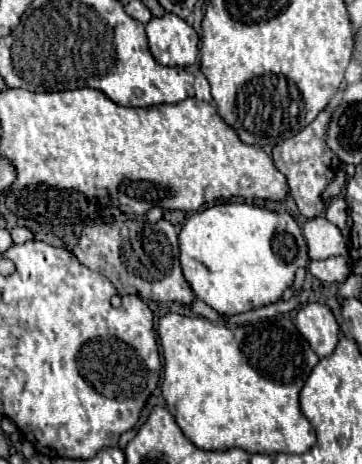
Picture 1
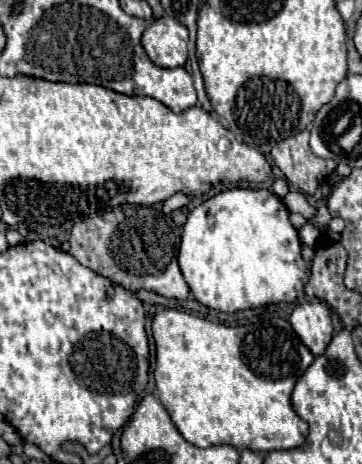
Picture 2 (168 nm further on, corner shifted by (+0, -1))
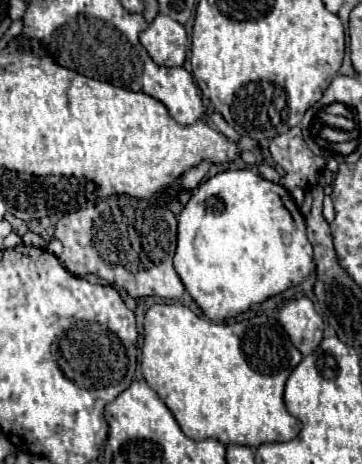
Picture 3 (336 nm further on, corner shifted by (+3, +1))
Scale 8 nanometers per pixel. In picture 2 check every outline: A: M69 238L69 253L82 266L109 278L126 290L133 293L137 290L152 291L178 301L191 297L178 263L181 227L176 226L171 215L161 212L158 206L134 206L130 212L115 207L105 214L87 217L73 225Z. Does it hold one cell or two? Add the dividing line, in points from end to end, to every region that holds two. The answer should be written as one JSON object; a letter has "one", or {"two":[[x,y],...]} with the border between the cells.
{"A":"one"}

